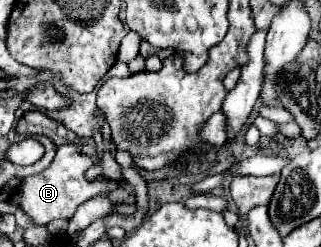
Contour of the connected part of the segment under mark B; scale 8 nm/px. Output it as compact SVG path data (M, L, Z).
M67 143L67 145L59 147L55 159L51 161L51 165L47 169L22 181L18 188L20 207L37 225L47 225L49 221L55 221L55 219L71 219L75 209L81 203L85 203L87 199L103 195L103 193L111 193L117 189L117 183L109 181L109 179L95 177L93 181L87 181L85 171L89 167L93 167L93 159L89 155L79 153L75 145Z

